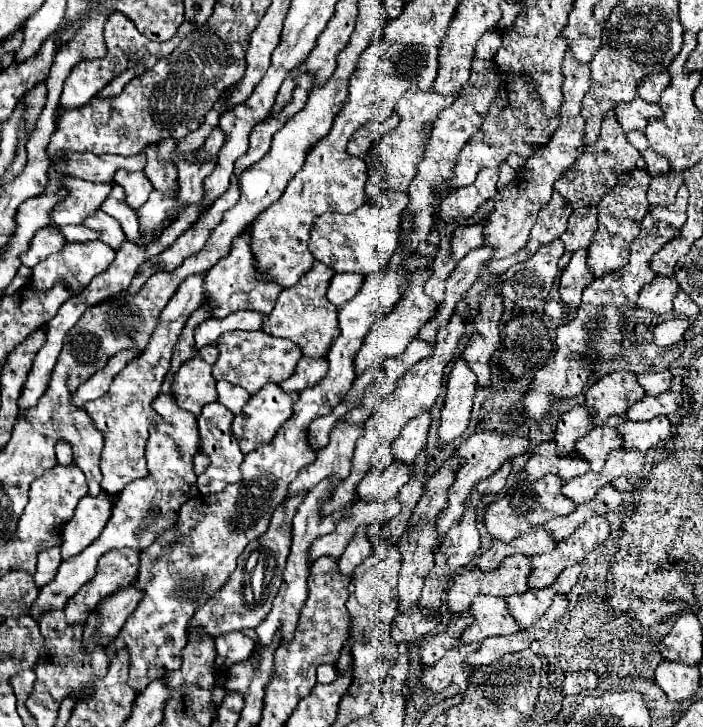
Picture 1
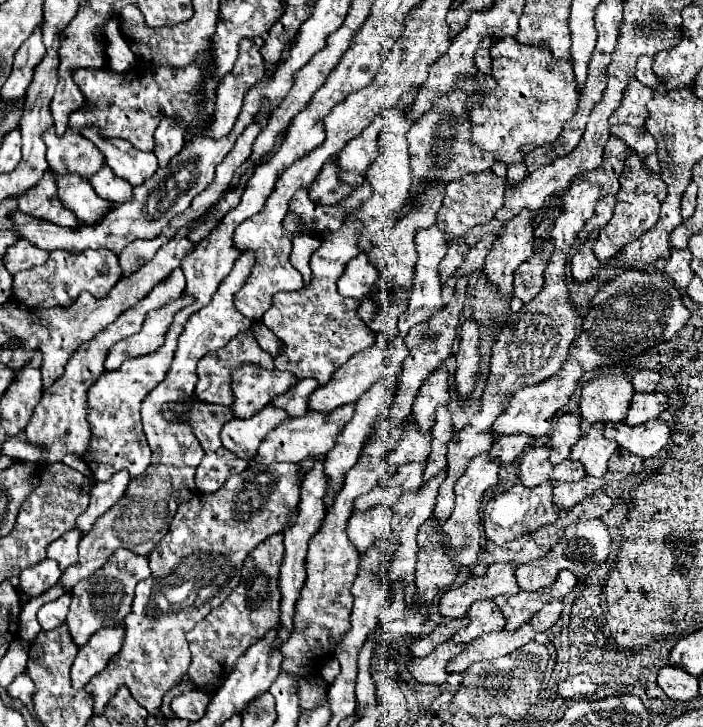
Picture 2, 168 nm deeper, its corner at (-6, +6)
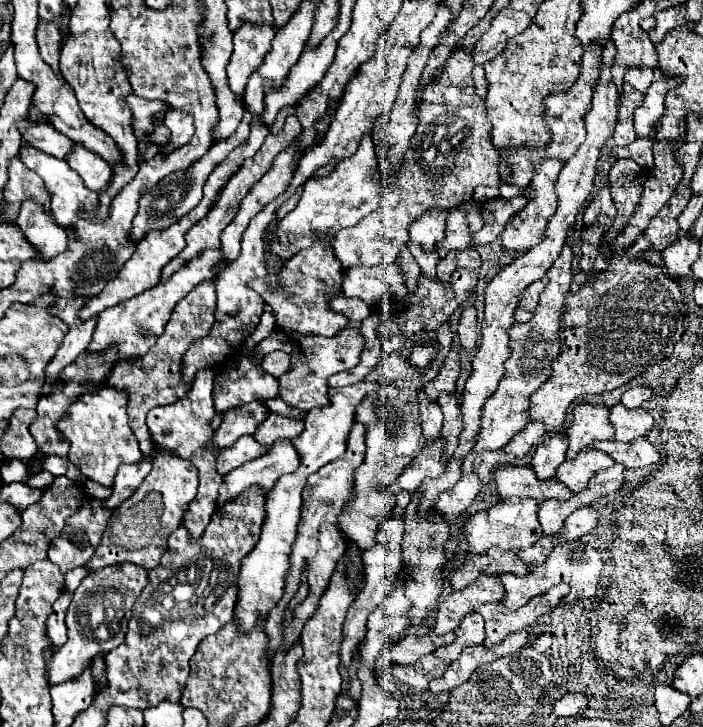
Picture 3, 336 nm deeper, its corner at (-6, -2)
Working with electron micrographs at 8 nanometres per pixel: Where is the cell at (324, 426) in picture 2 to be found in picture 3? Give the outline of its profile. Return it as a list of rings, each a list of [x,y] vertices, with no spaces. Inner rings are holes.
[[[278,442],[270,452],[260,456],[258,460],[246,462],[234,472],[226,474],[222,486],[218,488],[216,506],[222,508],[226,502],[242,496],[250,486],[260,486],[264,492],[272,490],[276,480],[284,474],[290,474],[298,468],[298,452],[292,442]]]

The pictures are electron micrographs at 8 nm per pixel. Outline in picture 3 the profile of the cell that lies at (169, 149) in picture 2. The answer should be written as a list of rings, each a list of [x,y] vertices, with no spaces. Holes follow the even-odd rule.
[[[170,110],[166,114],[166,126],[170,128],[172,138],[170,138],[170,144],[162,148],[162,152],[172,152],[174,148],[180,148],[184,142],[190,142],[194,134],[194,118],[180,110]]]

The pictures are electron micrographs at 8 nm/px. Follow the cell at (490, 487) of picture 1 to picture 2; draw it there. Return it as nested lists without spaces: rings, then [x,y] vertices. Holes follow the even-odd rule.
[[[502,436],[492,444],[490,460],[498,460],[500,466],[510,466],[530,442],[530,436]]]

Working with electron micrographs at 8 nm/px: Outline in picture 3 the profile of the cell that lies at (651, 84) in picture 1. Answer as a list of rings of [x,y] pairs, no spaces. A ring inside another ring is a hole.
[[[630,68],[630,72],[626,72],[624,82],[630,82],[636,90],[646,92],[646,88],[654,82],[654,70],[652,68]]]

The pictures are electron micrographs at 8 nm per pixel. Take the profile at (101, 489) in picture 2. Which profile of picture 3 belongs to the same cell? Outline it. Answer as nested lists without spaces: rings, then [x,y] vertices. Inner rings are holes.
[[[150,458],[140,460],[138,464],[122,464],[114,476],[114,494],[110,498],[104,500],[106,506],[114,508],[118,504],[122,504],[126,498],[130,498],[136,488],[142,484],[142,480],[150,474],[152,470],[152,462]]]

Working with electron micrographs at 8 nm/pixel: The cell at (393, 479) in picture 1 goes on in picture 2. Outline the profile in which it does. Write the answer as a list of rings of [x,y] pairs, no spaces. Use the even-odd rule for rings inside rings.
[[[412,424],[404,432],[404,438],[398,442],[398,448],[394,450],[394,454],[390,454],[386,462],[392,468],[400,468],[410,462],[426,462],[428,454],[430,454],[430,434],[422,436],[418,432],[418,426]]]

